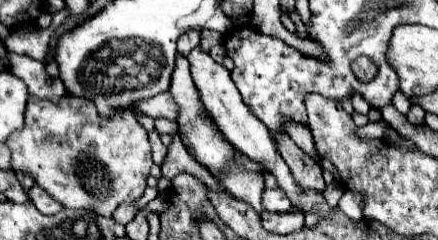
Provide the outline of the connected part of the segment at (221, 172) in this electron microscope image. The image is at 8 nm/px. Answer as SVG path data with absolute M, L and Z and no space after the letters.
M178 53L176 55L176 67L174 67L174 73L172 73L172 81L170 81L170 89L168 93L172 95L172 99L178 103L178 117L176 117L176 123L178 123L178 135L184 143L184 147L194 155L194 159L204 165L212 177L226 189L230 191L236 199L248 203L258 215L264 213L264 205L262 205L262 191L264 191L264 177L260 171L250 171L248 167L240 165L238 161L238 155L240 151L228 141L224 139L224 135L218 131L218 127L214 123L208 121L208 115L204 113L206 107L200 99L200 91L196 89L192 77L190 77L190 63L188 59Z

